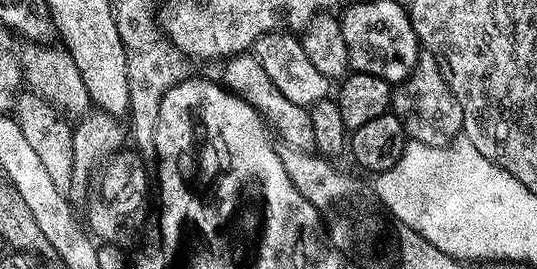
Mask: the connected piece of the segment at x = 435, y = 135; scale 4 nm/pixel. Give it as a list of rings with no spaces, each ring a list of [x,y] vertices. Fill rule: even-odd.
[[[427,53],[421,54],[408,80],[393,90],[391,110],[402,121],[405,136],[422,145],[451,147],[461,138],[464,129],[462,105],[458,105],[458,97],[454,97],[450,85],[446,85],[434,57]]]

